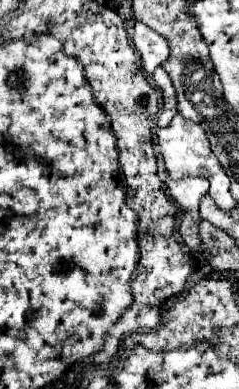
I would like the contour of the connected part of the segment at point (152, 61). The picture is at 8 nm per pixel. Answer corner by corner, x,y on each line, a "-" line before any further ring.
141,22
135,24
133,42
135,42
137,52
141,54
143,70
145,70
147,74
153,74
153,70
155,70
157,66
161,66
161,64
169,58
167,40
161,38
159,34
155,34
151,28
143,26

